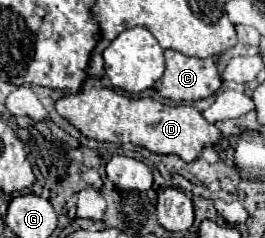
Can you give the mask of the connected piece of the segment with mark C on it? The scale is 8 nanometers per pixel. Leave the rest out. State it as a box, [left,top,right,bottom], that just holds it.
[160,50,222,102]

